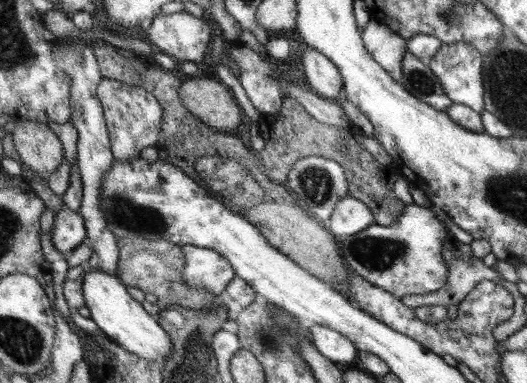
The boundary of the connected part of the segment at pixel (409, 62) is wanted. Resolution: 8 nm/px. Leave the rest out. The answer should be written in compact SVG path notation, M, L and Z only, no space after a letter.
M406 51L402 68L404 69L404 78L399 83L405 85L414 96L442 111L445 111L453 103L429 65L424 64L411 52Z

